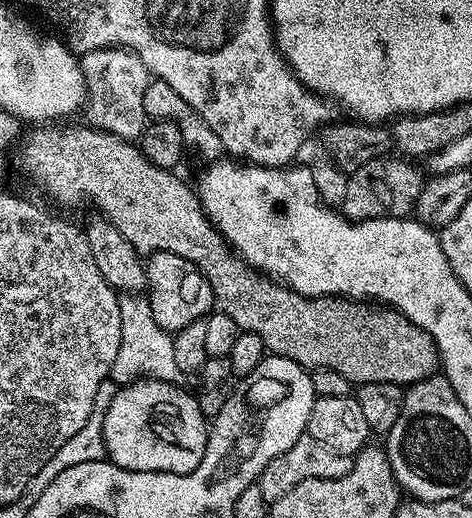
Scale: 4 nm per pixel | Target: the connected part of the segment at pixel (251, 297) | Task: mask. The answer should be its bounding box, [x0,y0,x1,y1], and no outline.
[20,125,441,385]

